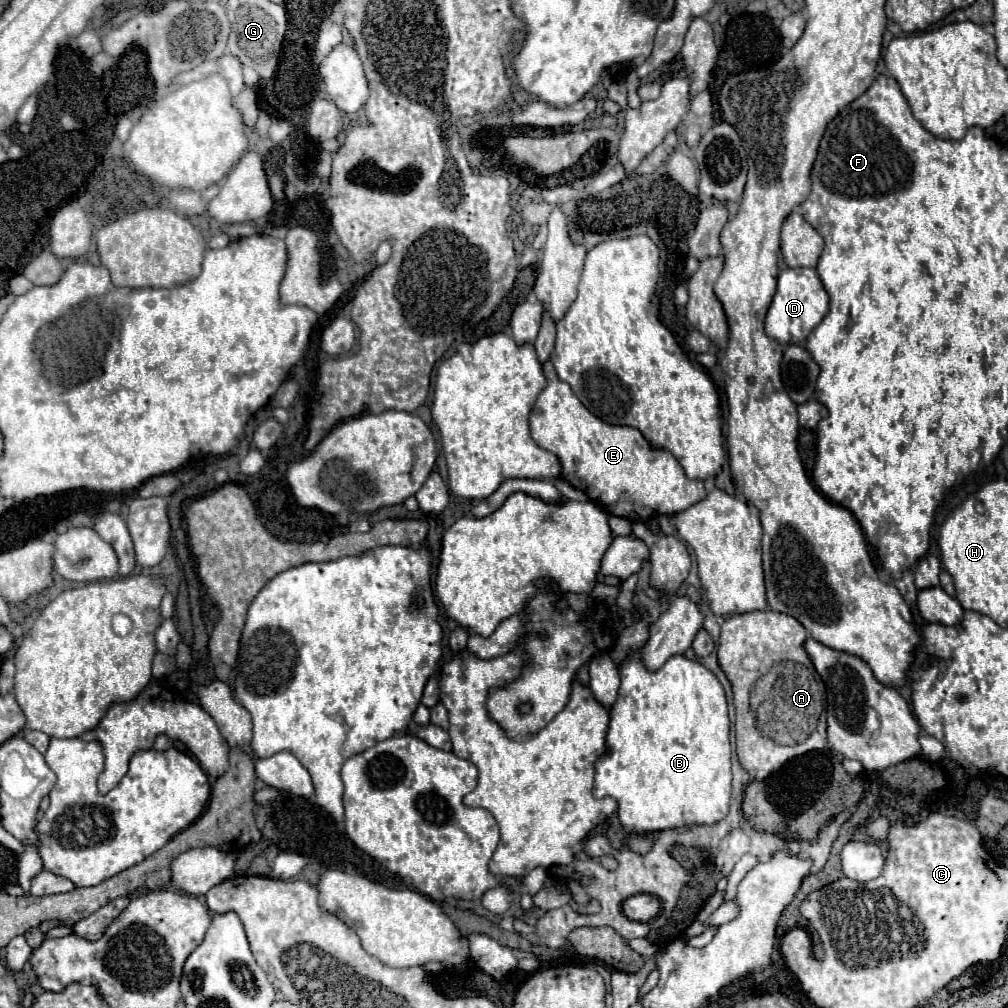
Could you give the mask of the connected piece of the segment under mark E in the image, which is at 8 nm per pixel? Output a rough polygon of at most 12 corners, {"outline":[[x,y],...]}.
{"outline":[[551,360],[529,416],[561,476],[647,522],[705,498],[677,458],[593,416]]}

